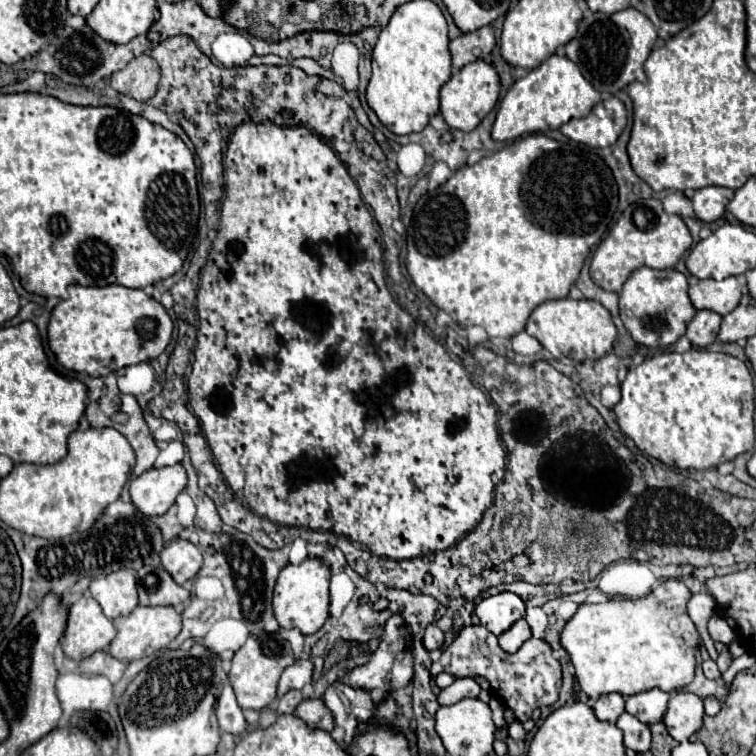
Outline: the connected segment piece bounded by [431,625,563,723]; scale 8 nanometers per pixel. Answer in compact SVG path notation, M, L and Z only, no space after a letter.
M469 625L463 627L459 631L459 635L455 637L455 641L443 651L441 659L437 663L433 663L431 667L433 673L451 673L455 677L473 677L473 675L481 675L485 679L489 679L491 689L505 701L505 705L515 713L517 721L525 723L531 713L539 707L549 707L557 701L559 697L559 689L557 683L561 687L561 663L553 657L551 645L543 639L535 639L531 637L529 641L523 643L523 647L517 653L505 653L499 643L497 637L493 633L489 633L483 625Z

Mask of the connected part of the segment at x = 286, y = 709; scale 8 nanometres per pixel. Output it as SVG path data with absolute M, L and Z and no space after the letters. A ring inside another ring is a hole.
M289 691L285 693L279 703L277 703L277 715L283 715L283 713L293 713L295 707L303 701L303 695L301 691Z

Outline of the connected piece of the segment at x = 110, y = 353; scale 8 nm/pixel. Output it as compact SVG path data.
M123 285L69 287L71 297L61 301L49 319L49 345L59 363L77 373L101 377L127 365L159 357L173 335L173 321L165 307L141 289Z

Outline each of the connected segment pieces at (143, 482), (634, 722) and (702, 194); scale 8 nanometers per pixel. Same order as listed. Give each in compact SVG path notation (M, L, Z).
M181 463L161 469L149 469L131 481L129 493L133 505L147 517L157 517L167 513L175 503L175 497L185 489L187 473Z
M623 713L617 721L617 727L623 731L625 735L625 747L637 751L637 753L645 753L651 747L651 729L649 725L641 723L637 717Z
M703 187L703 189L697 189L695 197L693 197L695 215L705 223L721 219L725 215L725 207L731 201L733 193L735 191L727 189L727 187Z

